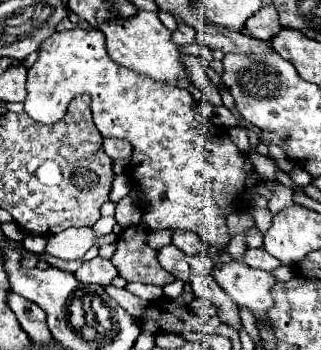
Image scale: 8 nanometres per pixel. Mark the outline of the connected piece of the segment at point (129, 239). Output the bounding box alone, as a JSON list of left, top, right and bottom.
[113,226,175,286]

